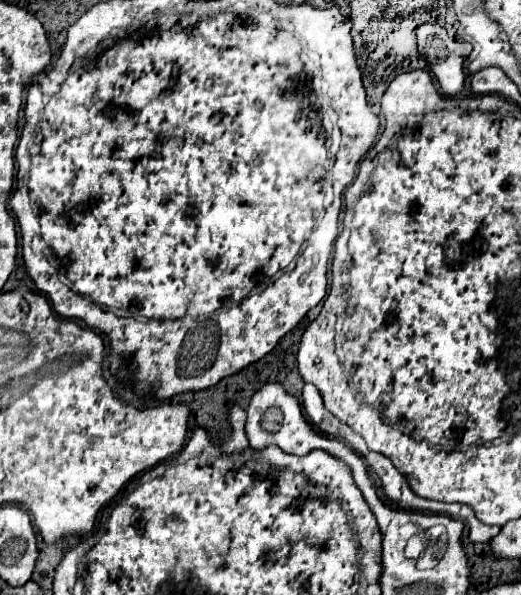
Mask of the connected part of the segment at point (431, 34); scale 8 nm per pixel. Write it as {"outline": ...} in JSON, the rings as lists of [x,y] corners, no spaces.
{"outline":[[[422,24],[416,28],[418,50],[426,56],[432,74],[436,76],[446,96],[456,96],[464,88],[464,56],[472,52],[470,44],[456,42],[448,36],[444,26]]]}

